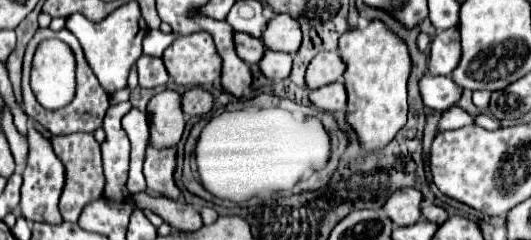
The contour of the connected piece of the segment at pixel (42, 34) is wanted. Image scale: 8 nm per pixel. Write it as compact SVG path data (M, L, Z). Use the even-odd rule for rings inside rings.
M40 28L38 32L36 32L36 36L32 38L32 42L28 44L28 48L26 48L26 54L24 54L24 70L22 70L22 94L24 94L24 112L30 116L30 118L34 118L34 120L38 120L50 134L54 134L54 136L60 136L60 134L74 134L74 132L94 132L94 130L98 130L98 128L102 128L102 120L104 120L104 114L106 114L106 110L110 108L110 96L104 92L104 88L100 86L100 82L96 80L96 76L94 76L94 72L92 72L92 68L88 66L88 62L86 62L86 58L84 58L84 52L82 52L82 48L80 46L74 46L74 54L76 54L76 64L78 64L78 68L76 68L76 82L78 82L78 86L76 86L76 98L74 98L74 102L72 104L68 104L68 106L64 106L64 108L60 108L60 110L46 110L46 108L42 108L40 106L40 102L36 100L36 96L34 96L34 92L30 90L30 70L32 70L32 56L34 56L34 52L36 52L36 48L38 48L38 44L42 42L42 40L46 40L46 38L58 38L58 40L62 40L62 42L66 42L68 46L72 46L72 34L70 32L52 32L50 28Z

